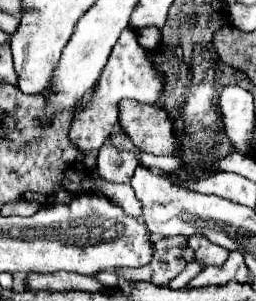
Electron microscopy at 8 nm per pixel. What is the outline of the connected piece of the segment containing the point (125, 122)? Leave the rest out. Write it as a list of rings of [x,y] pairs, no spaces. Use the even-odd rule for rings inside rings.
[[[121,101],[119,123],[137,149],[153,155],[177,155],[177,137],[165,111],[157,111],[157,107],[147,107],[137,101]]]

